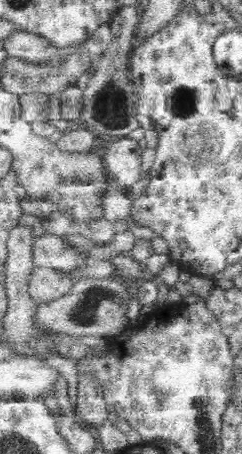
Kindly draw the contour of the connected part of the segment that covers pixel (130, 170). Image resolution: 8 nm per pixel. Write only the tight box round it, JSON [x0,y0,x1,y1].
[104,137,145,192]

